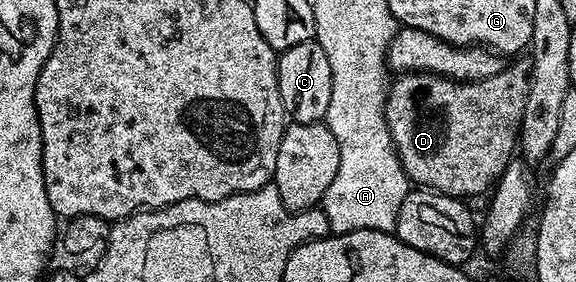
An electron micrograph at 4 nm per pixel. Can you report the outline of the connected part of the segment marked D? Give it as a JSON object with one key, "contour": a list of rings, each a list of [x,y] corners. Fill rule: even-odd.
{"contour":[[[519,57],[512,65],[504,66],[502,71],[496,75],[490,75],[487,79],[480,79],[478,83],[460,83],[458,79],[446,79],[444,75],[433,75],[430,71],[408,71],[400,74],[396,83],[392,82],[387,88],[387,104],[385,105],[385,117],[389,125],[391,140],[395,146],[395,152],[399,154],[399,160],[403,166],[403,171],[407,174],[408,180],[412,184],[423,189],[440,191],[442,195],[454,195],[456,197],[468,197],[467,195],[483,195],[494,188],[502,177],[504,169],[513,161],[514,153],[517,151],[517,140],[519,129],[523,122],[525,113],[525,97],[529,97],[529,81],[531,80],[531,60],[527,57]]]}

